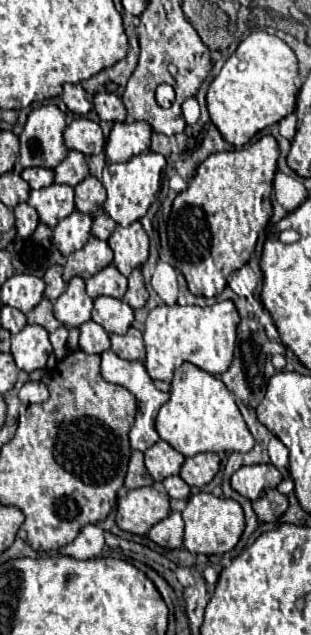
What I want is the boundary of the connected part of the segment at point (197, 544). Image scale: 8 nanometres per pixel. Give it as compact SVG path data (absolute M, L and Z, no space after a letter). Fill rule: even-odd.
M193 493L187 501L187 507L183 509L183 521L185 521L185 535L183 535L183 547L191 553L205 553L205 555L217 555L231 551L243 529L245 529L245 517L243 509L237 501L215 497L211 493Z

